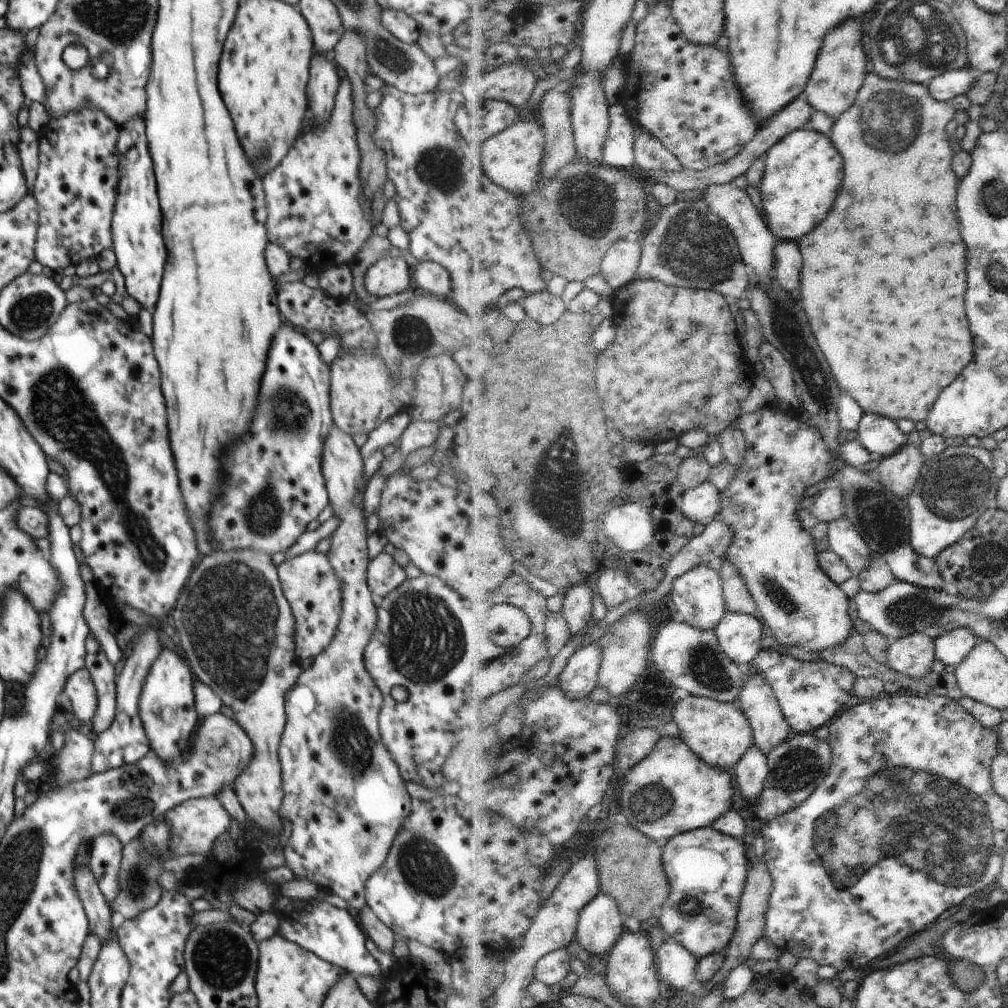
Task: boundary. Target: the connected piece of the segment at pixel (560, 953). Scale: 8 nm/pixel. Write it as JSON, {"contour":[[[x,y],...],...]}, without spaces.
{"contour":[[[558,949],[544,955],[535,970],[536,978],[550,986],[564,982],[572,972],[572,955],[566,949]]]}

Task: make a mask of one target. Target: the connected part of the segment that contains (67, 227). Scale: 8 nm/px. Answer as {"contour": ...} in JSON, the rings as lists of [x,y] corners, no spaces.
{"contour":[[[86,107],[65,115],[52,118],[44,130],[40,130],[39,135],[39,165],[37,177],[33,186],[32,195],[36,199],[39,212],[39,225],[35,240],[35,260],[38,261],[47,272],[54,274],[59,269],[64,269],[68,265],[77,266],[85,260],[98,260],[101,252],[113,248],[113,236],[111,235],[111,220],[115,207],[115,197],[119,185],[119,150],[116,143],[119,137],[119,125],[110,117],[105,115],[103,110],[96,107]]]}

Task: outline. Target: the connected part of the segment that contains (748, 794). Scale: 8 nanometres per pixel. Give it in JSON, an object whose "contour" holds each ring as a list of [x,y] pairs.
{"contour":[[[756,746],[752,747],[734,770],[742,795],[749,801],[762,796],[770,773],[769,756]]]}

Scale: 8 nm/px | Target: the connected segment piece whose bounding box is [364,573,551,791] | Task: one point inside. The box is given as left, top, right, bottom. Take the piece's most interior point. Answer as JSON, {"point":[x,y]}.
{"point":[427,639]}

